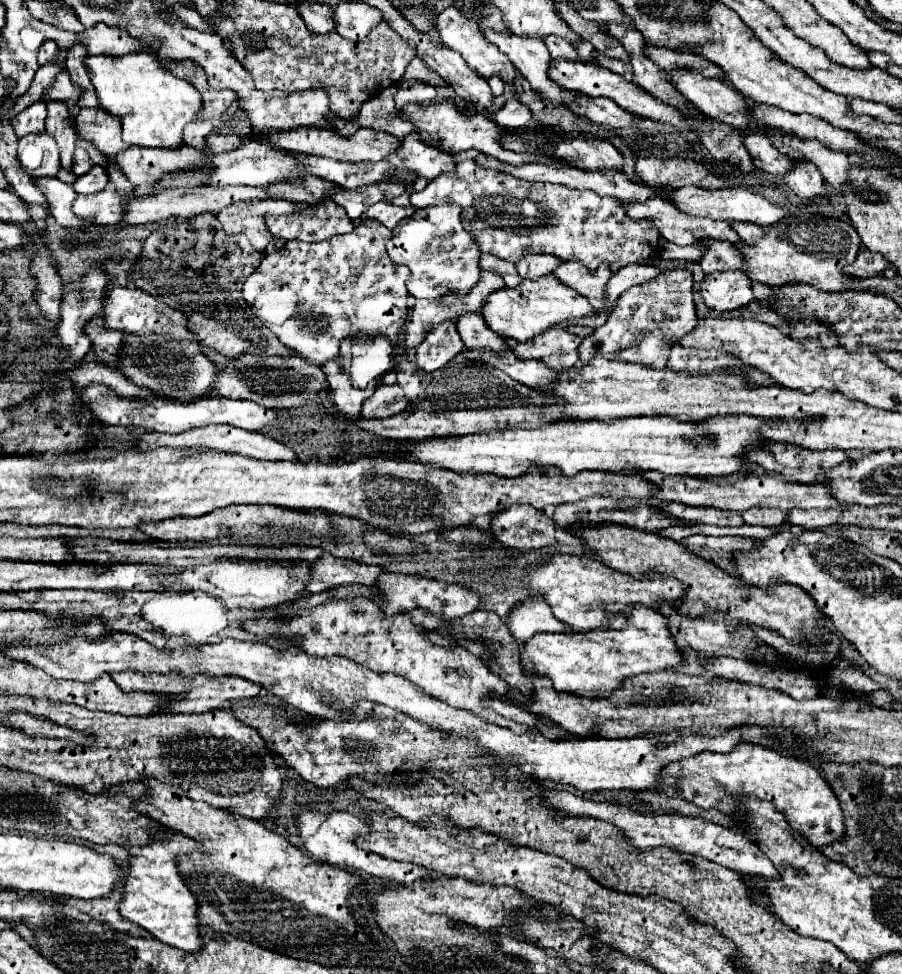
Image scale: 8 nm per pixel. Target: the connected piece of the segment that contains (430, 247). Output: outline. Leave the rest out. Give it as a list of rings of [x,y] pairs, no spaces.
[[[440,203],[418,209],[414,215],[402,219],[392,231],[386,249],[394,263],[406,265],[410,277],[406,281],[408,293],[416,299],[440,299],[448,293],[466,295],[480,281],[480,247],[462,225],[462,207],[454,203]]]

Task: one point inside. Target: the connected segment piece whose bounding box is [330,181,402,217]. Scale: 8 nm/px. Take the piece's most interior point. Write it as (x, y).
(355, 201)

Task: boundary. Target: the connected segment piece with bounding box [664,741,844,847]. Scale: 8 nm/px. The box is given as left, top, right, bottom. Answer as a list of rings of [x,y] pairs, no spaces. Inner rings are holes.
[[[740,741],[728,755],[704,751],[688,759],[680,759],[678,763],[670,763],[664,767],[664,773],[678,777],[680,783],[676,789],[680,797],[704,809],[718,809],[728,815],[738,813],[738,801],[734,801],[730,793],[754,795],[758,799],[770,801],[776,811],[784,813],[788,825],[806,837],[814,847],[830,845],[844,835],[840,803],[836,801],[836,795],[828,783],[824,783],[824,777],[812,765],[808,765],[808,761],[784,757],[774,749]]]

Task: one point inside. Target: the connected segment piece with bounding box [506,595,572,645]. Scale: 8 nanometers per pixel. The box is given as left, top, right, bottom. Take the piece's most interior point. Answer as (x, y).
(534, 616)

